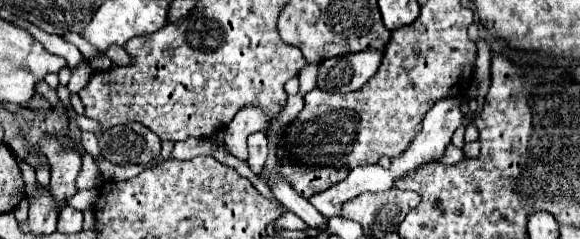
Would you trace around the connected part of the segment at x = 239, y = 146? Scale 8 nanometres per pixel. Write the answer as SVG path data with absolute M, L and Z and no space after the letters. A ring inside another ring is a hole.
M244 107L236 113L234 121L224 129L224 145L234 157L246 161L248 157L246 137L266 127L268 127L268 115L264 111L256 107Z

